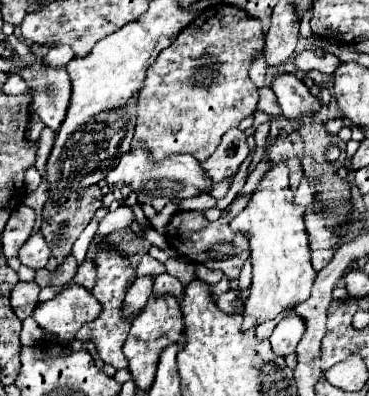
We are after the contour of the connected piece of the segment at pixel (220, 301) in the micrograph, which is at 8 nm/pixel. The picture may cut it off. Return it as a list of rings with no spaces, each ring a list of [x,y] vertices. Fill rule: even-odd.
[[[229,290],[229,292],[213,298],[213,300],[217,300],[217,306],[219,306],[225,314],[233,314],[233,310],[235,310],[235,300],[237,300],[237,292],[235,292],[235,290]]]

